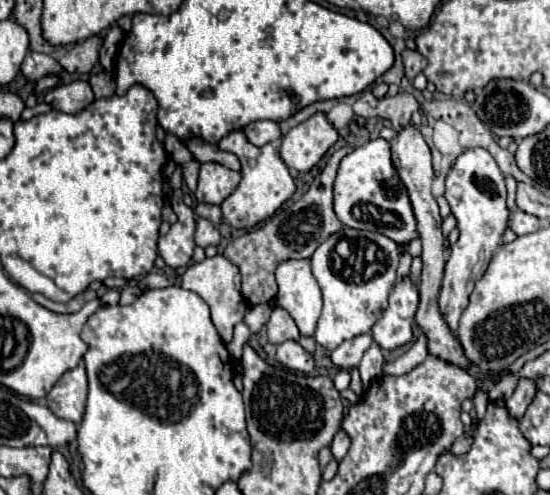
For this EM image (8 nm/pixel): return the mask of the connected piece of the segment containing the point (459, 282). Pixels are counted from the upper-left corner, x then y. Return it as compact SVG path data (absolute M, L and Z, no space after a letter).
M468 149L456 157L454 167L446 175L446 201L454 217L458 219L460 237L450 247L450 257L446 261L438 303L440 303L442 319L448 323L450 331L454 333L458 329L458 319L468 305L468 297L476 281L484 275L490 257L498 249L502 233L506 231L510 221L504 175L486 149Z

